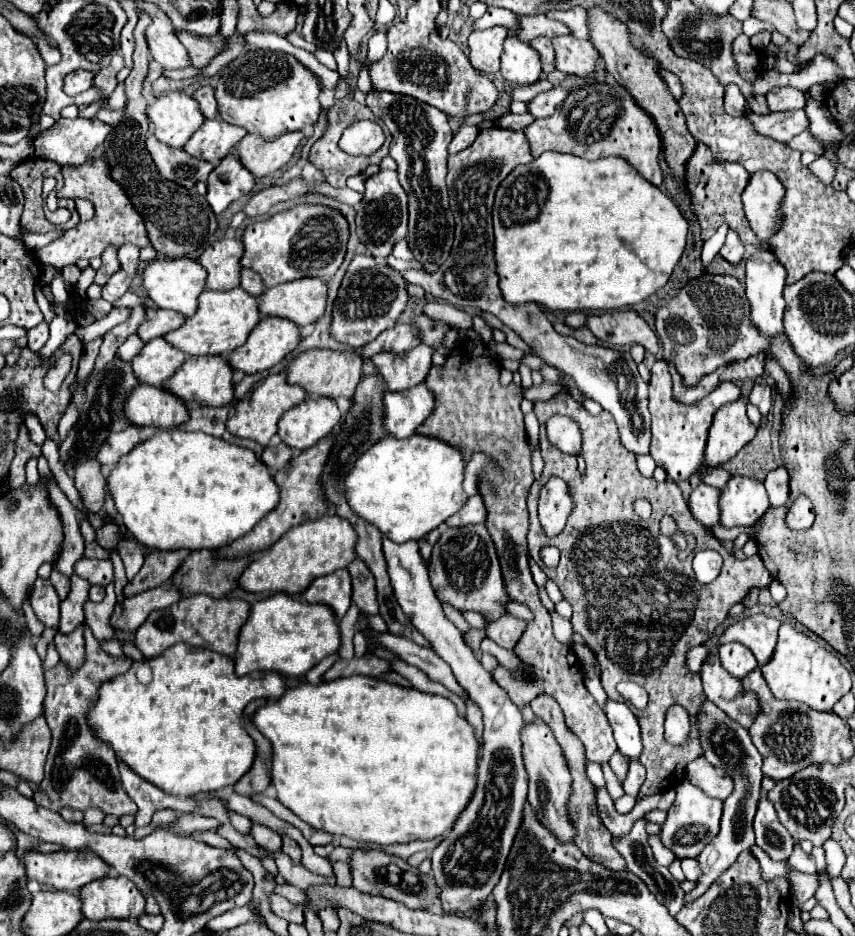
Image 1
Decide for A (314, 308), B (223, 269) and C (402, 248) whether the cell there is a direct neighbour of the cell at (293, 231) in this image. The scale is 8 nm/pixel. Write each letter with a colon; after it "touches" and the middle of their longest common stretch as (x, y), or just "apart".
A: touches (297, 279)
B: touches (243, 252)
C: apart

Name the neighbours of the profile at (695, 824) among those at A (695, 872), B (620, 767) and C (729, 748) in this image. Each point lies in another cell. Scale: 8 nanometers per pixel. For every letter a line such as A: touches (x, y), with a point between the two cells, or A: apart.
A: touches (688, 857)
B: apart
C: touches (717, 832)

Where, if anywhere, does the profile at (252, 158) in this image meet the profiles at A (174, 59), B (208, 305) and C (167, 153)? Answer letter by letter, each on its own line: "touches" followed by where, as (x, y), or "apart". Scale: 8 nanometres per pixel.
A: apart
B: apart
C: apart

